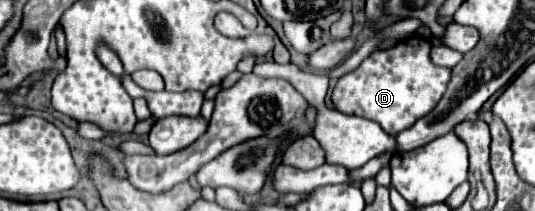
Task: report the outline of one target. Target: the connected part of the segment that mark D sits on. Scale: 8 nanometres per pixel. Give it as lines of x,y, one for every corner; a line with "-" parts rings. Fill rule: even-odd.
414,34
414,40
410,36
408,40
398,42
390,50
372,52
366,60
362,60
356,70
344,74
336,82
332,92
334,108
344,114
374,120
390,136
396,136
402,130
410,128
418,118
434,110
450,80
448,68
438,68
430,62
430,48
432,46
428,44
428,40
-
386,68
390,68
390,72
386,72

